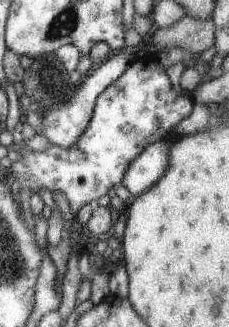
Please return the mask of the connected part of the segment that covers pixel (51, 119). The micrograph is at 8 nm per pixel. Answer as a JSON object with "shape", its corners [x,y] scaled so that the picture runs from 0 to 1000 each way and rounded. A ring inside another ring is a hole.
{"shape":[[[568,131],[555,144],[489,159],[467,180],[441,187],[428,199],[406,199],[362,251],[336,263],[332,281],[314,287],[314,300],[297,306],[297,312],[253,318],[201,343],[175,346],[188,388],[179,413],[188,413],[214,437],[266,450],[271,456],[297,456],[336,434],[336,425],[354,416],[354,407],[371,398],[397,361],[424,294],[432,294],[485,251],[511,245],[511,239],[537,226],[563,190],[581,183],[585,144],[590,135]]]}

